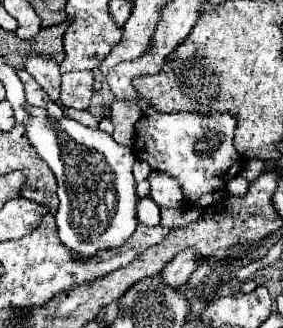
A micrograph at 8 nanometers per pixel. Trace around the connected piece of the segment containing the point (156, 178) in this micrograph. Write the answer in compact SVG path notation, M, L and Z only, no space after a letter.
M152 171L148 181L150 181L148 197L158 207L182 207L184 195L182 195L176 179L172 179L170 175L166 175L162 171Z

